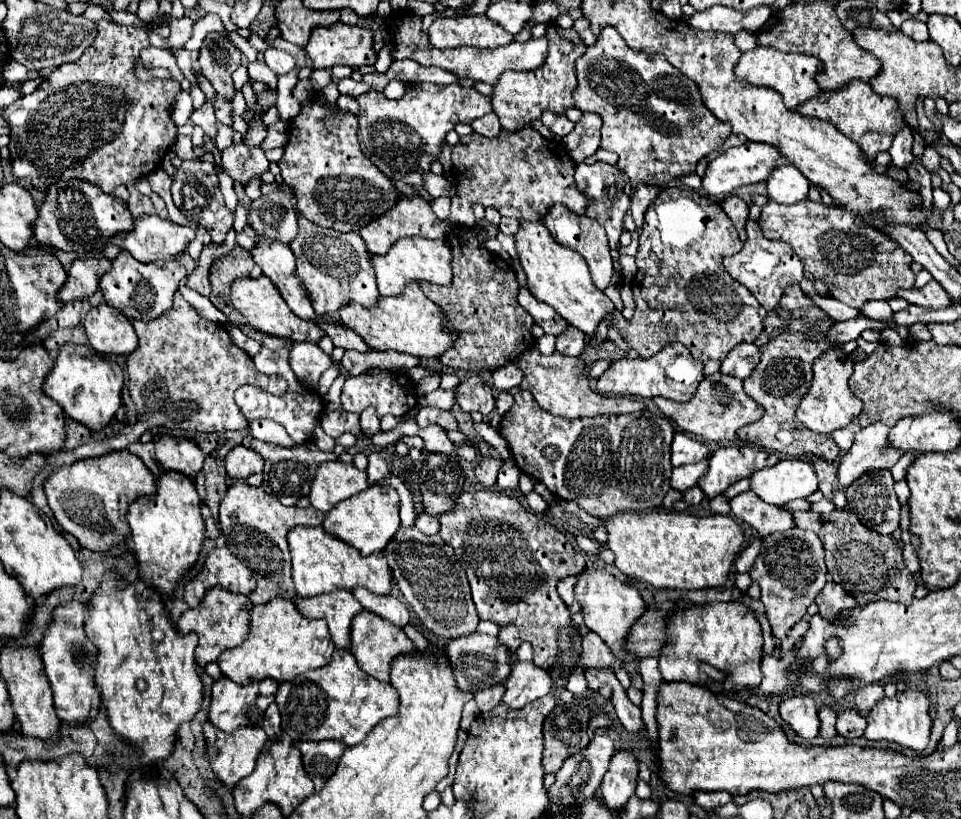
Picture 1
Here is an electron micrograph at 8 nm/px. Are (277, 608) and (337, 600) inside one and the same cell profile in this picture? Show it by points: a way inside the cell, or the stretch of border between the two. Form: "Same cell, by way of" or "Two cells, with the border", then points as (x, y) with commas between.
Two cells, with the border (293, 600), (294, 605), (298, 608), (298, 611), (304, 617), (306, 617), (306, 619), (323, 619), (324, 621), (326, 621), (335, 648)

